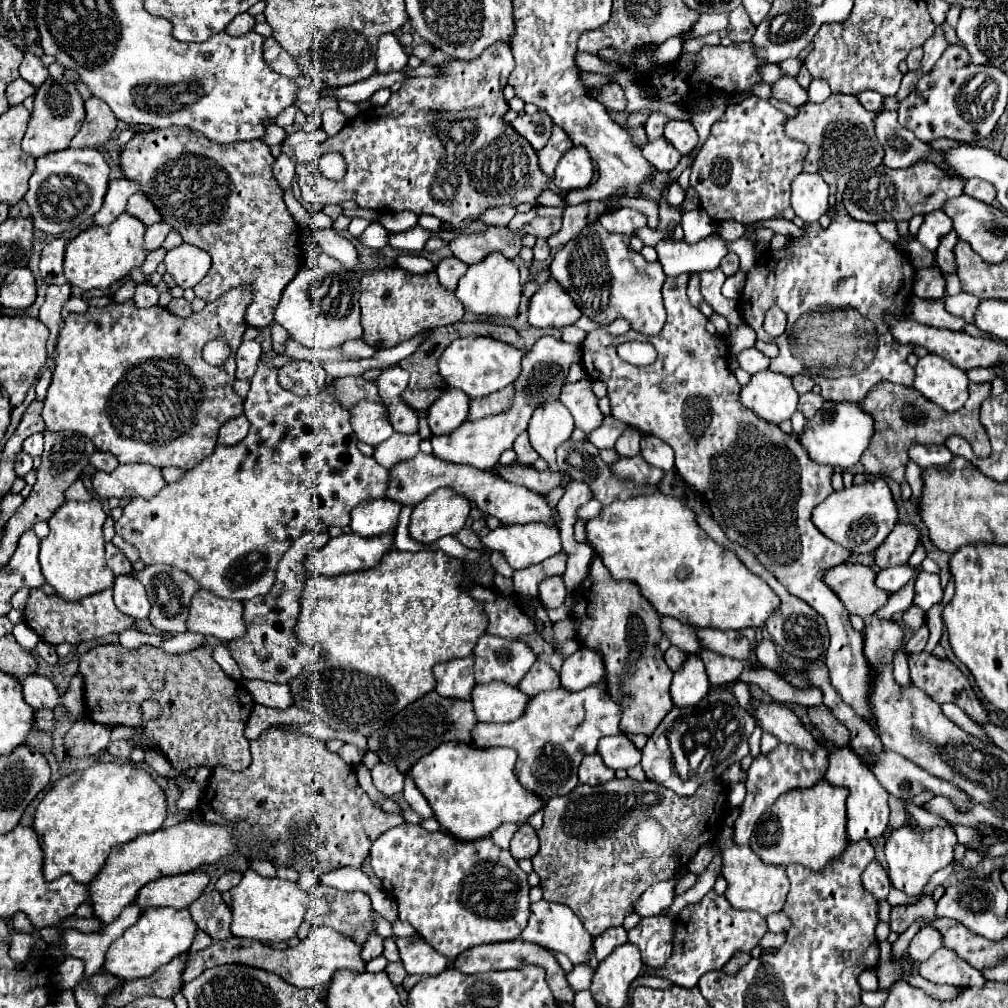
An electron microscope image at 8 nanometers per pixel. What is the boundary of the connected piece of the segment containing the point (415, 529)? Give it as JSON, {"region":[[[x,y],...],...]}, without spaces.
{"region":[[[436,490],[424,502],[416,504],[410,516],[410,538],[420,544],[432,544],[442,536],[458,534],[470,514],[470,502],[452,490]]]}

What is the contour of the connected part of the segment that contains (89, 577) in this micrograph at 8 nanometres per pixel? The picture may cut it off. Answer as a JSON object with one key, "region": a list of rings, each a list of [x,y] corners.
{"region":[[[96,498],[88,502],[64,502],[64,506],[60,506],[60,510],[48,520],[50,534],[40,540],[40,566],[46,582],[54,586],[60,598],[80,600],[88,594],[112,588],[114,574],[108,570],[104,558],[104,520],[106,514]]]}

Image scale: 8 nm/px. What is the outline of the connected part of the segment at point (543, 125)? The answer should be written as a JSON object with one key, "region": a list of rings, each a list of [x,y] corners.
{"region":[[[538,110],[536,114],[518,114],[516,120],[510,122],[510,126],[524,136],[534,150],[542,150],[552,134],[552,118],[548,114],[544,114],[542,110]]]}

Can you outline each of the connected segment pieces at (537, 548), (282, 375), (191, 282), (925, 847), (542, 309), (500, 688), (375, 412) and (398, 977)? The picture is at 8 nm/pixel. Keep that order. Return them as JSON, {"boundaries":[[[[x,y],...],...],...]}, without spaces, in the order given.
{"boundaries":[[[[544,522],[530,524],[500,524],[480,538],[484,548],[500,552],[504,560],[520,570],[538,564],[562,550],[560,530],[556,526],[544,526]]],[[[294,360],[280,368],[278,382],[286,390],[304,398],[308,394],[318,394],[326,386],[326,372],[318,362]]],[[[180,244],[166,252],[164,266],[180,288],[194,288],[208,274],[210,256],[196,246]]],[[[898,828],[896,832],[892,832],[884,850],[892,886],[908,896],[922,892],[930,876],[954,860],[954,844],[956,844],[954,828],[930,828],[928,832],[922,834],[912,828]]],[[[548,278],[530,298],[528,322],[536,328],[572,326],[580,316],[582,312],[554,278]]],[[[504,682],[476,684],[472,688],[472,706],[480,722],[509,723],[522,716],[528,696],[520,694],[518,688],[512,688]]],[[[358,402],[348,412],[360,442],[378,446],[394,434],[394,428],[388,424],[388,412],[380,402]]],[[[388,962],[388,966],[384,968],[384,972],[392,980],[392,984],[402,984],[402,980],[406,976],[406,970],[404,970],[402,962]]]]}

